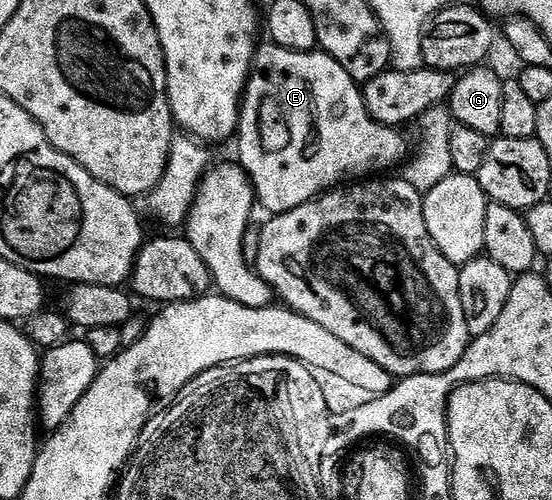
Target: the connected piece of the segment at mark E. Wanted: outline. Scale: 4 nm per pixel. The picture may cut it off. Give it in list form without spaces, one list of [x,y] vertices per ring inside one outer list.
[[[265,42],[253,55],[253,70],[241,98],[241,122],[237,126],[235,145],[241,155],[239,163],[253,181],[256,203],[260,207],[262,204],[269,214],[290,212],[308,200],[316,200],[336,189],[340,180],[357,182],[384,173],[381,172],[384,168],[400,165],[406,159],[405,140],[401,134],[398,129],[384,128],[371,118],[357,81],[327,53],[320,50],[292,52]]]

